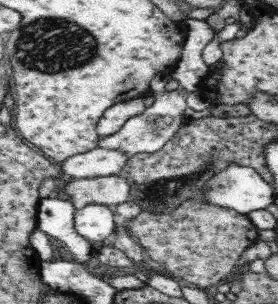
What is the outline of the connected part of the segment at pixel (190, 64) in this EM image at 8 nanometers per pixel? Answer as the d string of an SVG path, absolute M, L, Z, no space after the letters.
M187 19L185 25L187 25L185 49L183 49L183 55L177 61L171 77L179 81L181 89L185 89L187 93L195 93L195 91L199 91L201 81L209 73L209 65L205 65L205 61L201 59L201 51L205 49L205 45L209 41L215 39L215 31L207 25L207 21Z

